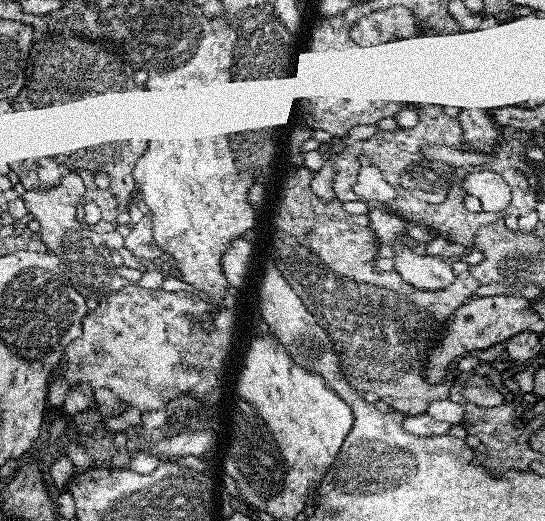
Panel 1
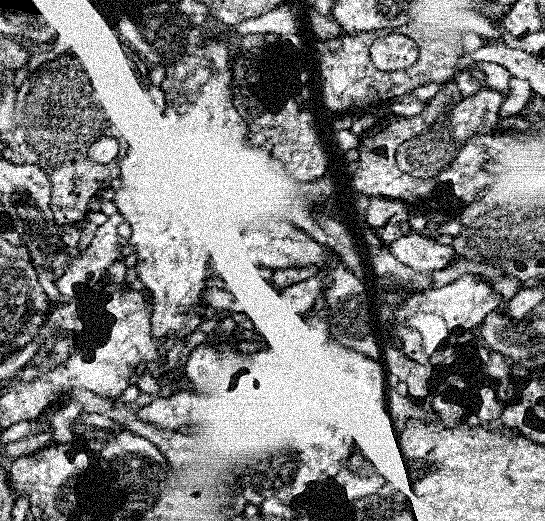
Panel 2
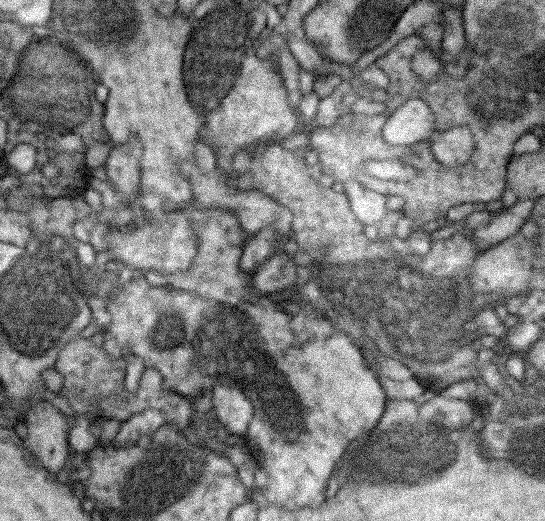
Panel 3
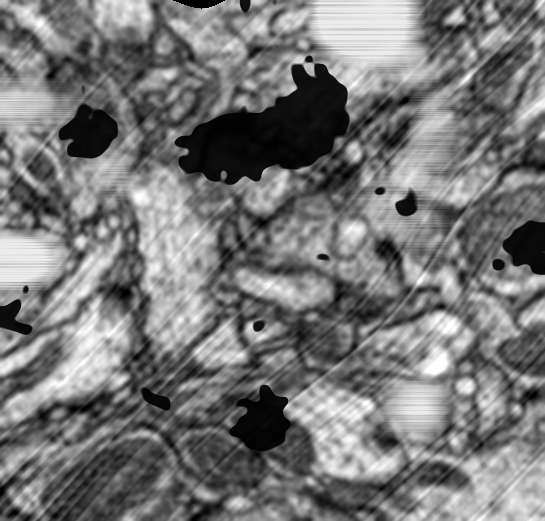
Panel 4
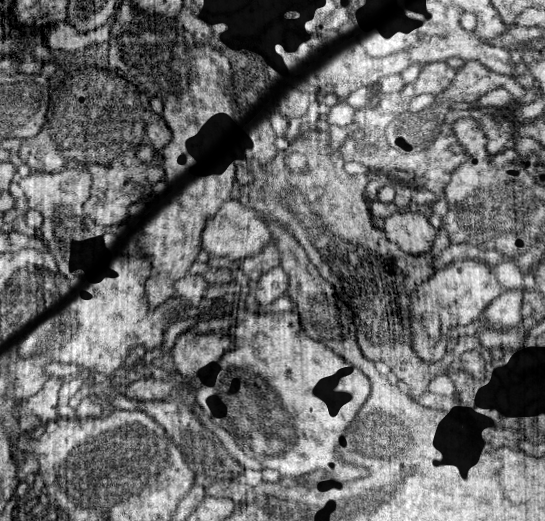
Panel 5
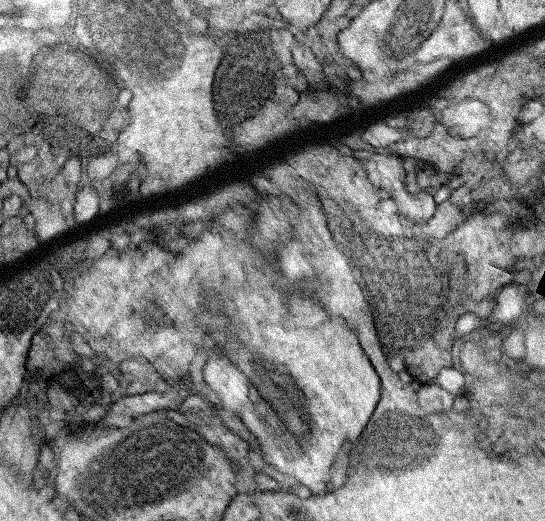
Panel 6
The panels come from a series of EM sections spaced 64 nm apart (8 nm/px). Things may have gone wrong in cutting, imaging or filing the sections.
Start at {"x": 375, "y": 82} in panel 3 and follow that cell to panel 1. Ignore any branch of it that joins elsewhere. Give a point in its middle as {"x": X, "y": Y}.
{"x": 408, "y": 118}

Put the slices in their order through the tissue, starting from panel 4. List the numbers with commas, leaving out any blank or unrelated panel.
4, 2, 5, 1, 6, 3

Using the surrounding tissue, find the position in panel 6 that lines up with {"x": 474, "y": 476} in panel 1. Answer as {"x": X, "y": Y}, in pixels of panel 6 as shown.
{"x": 481, "y": 452}

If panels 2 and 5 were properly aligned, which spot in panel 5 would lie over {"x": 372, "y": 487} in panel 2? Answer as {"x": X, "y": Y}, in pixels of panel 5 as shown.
{"x": 367, "y": 471}

